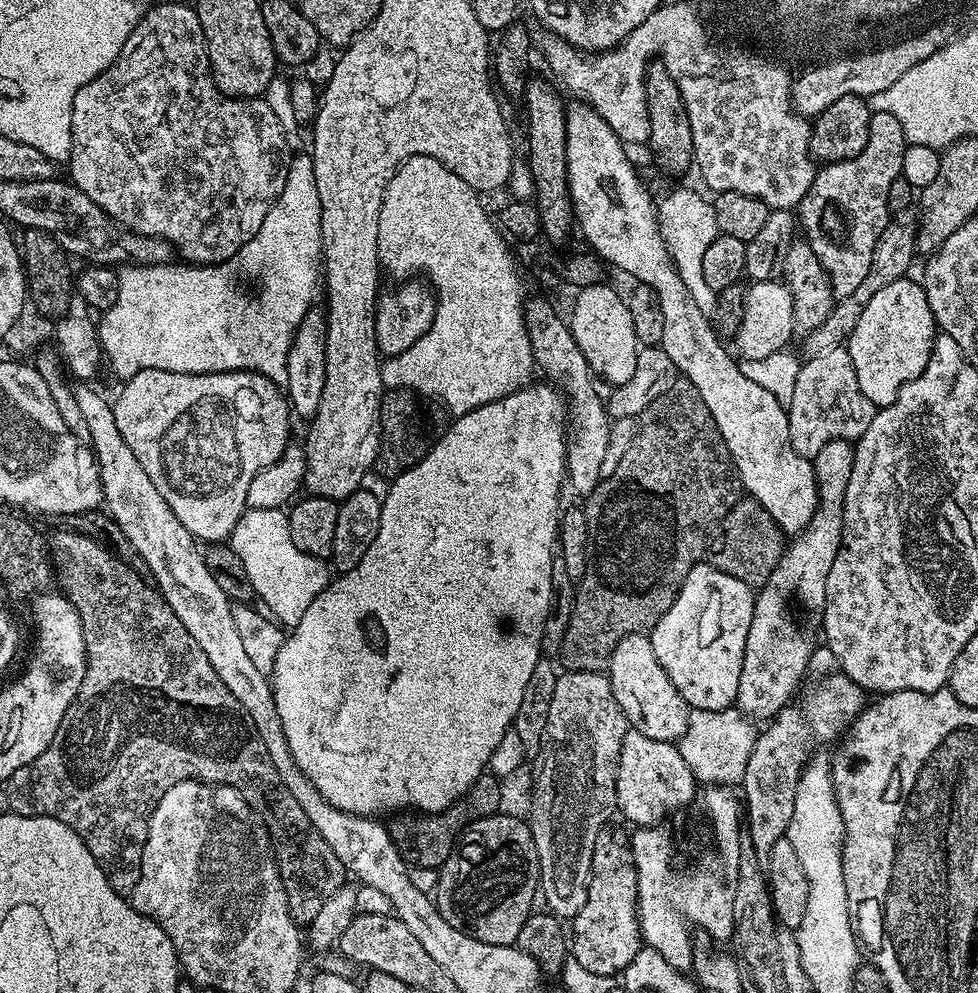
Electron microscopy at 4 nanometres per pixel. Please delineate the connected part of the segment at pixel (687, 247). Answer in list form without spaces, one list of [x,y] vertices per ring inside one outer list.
[[[676,188],[664,201],[662,199],[659,201],[658,215],[660,233],[682,282],[686,282],[686,290],[690,290],[694,302],[698,302],[698,310],[709,314],[715,313],[718,293],[710,290],[710,286],[706,286],[706,277],[702,275],[702,257],[706,255],[706,249],[718,234],[712,200],[708,198],[703,200],[692,188]]]

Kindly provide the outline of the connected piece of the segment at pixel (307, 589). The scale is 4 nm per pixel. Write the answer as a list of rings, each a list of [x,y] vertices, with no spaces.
[[[245,508],[234,526],[230,543],[234,554],[238,554],[238,558],[242,558],[242,566],[246,566],[246,578],[250,578],[250,586],[255,599],[257,601],[260,599],[268,607],[269,614],[278,623],[285,624],[285,629],[291,630],[298,622],[302,622],[302,614],[306,614],[310,602],[314,602],[314,598],[318,598],[318,594],[322,594],[324,587],[330,583],[329,565],[321,557],[306,554],[302,550],[298,550],[298,546],[294,546],[294,538],[290,538],[290,522],[287,511],[278,508],[274,510]]]

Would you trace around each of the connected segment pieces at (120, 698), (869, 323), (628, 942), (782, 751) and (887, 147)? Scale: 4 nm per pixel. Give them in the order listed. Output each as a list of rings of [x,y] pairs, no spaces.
[[[76,530],[57,535],[55,552],[64,585],[76,600],[75,611],[82,622],[88,659],[86,674],[74,702],[70,702],[66,714],[62,714],[62,722],[50,746],[46,746],[34,762],[14,770],[8,779],[6,789],[11,811],[18,816],[49,816],[70,826],[70,830],[82,838],[86,850],[94,854],[102,874],[106,874],[106,882],[110,882],[118,895],[128,898],[134,886],[138,886],[148,823],[162,794],[183,780],[228,784],[246,798],[268,831],[290,918],[298,926],[312,924],[330,894],[345,887],[346,869],[338,862],[334,850],[326,846],[326,838],[314,830],[294,794],[290,794],[282,778],[278,778],[278,770],[274,770],[274,762],[270,762],[270,754],[266,754],[266,742],[258,738],[258,730],[246,710],[242,710],[242,702],[222,686],[222,678],[214,674],[210,658],[206,658],[202,646],[190,638],[190,630],[178,622],[178,614],[170,610],[159,591],[126,561],[119,560],[94,537],[83,536]]]
[[[901,278],[890,282],[890,286],[882,286],[882,290],[866,302],[866,310],[862,310],[858,326],[854,326],[854,334],[850,334],[846,345],[850,362],[854,362],[858,386],[877,409],[893,404],[902,386],[926,370],[938,335],[923,283],[916,281],[915,284],[908,279]]]
[[[605,826],[594,838],[592,877],[586,903],[570,921],[570,953],[591,973],[615,977],[623,973],[642,947],[636,912],[636,863],[629,833]]]
[[[828,674],[821,680],[824,681],[813,686],[812,693],[805,698],[801,708],[783,708],[765,727],[769,728],[765,732],[763,729],[757,735],[756,745],[746,765],[742,781],[746,835],[754,846],[756,857],[762,862],[767,861],[770,850],[774,850],[774,842],[787,837],[790,818],[794,818],[794,794],[798,790],[804,765],[808,763],[813,751],[812,743],[817,740],[820,744],[831,745],[837,738],[843,737],[845,731],[852,727],[856,717],[866,707],[864,689],[848,676]]]
[[[873,111],[870,138],[862,154],[817,171],[810,190],[798,206],[803,239],[810,242],[814,254],[818,254],[818,262],[830,274],[832,292],[838,298],[854,294],[872,269],[872,252],[890,219],[890,182],[901,175],[905,147],[902,122],[889,112]]]

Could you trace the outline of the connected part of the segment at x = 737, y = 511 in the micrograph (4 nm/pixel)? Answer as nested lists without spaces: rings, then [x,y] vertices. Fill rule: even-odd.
[[[743,498],[734,506],[732,515],[721,524],[719,532],[716,532],[711,556],[716,568],[736,573],[747,584],[763,586],[768,583],[774,566],[778,566],[784,556],[785,547],[785,533],[781,532],[774,518],[770,518],[770,514],[757,500]]]

